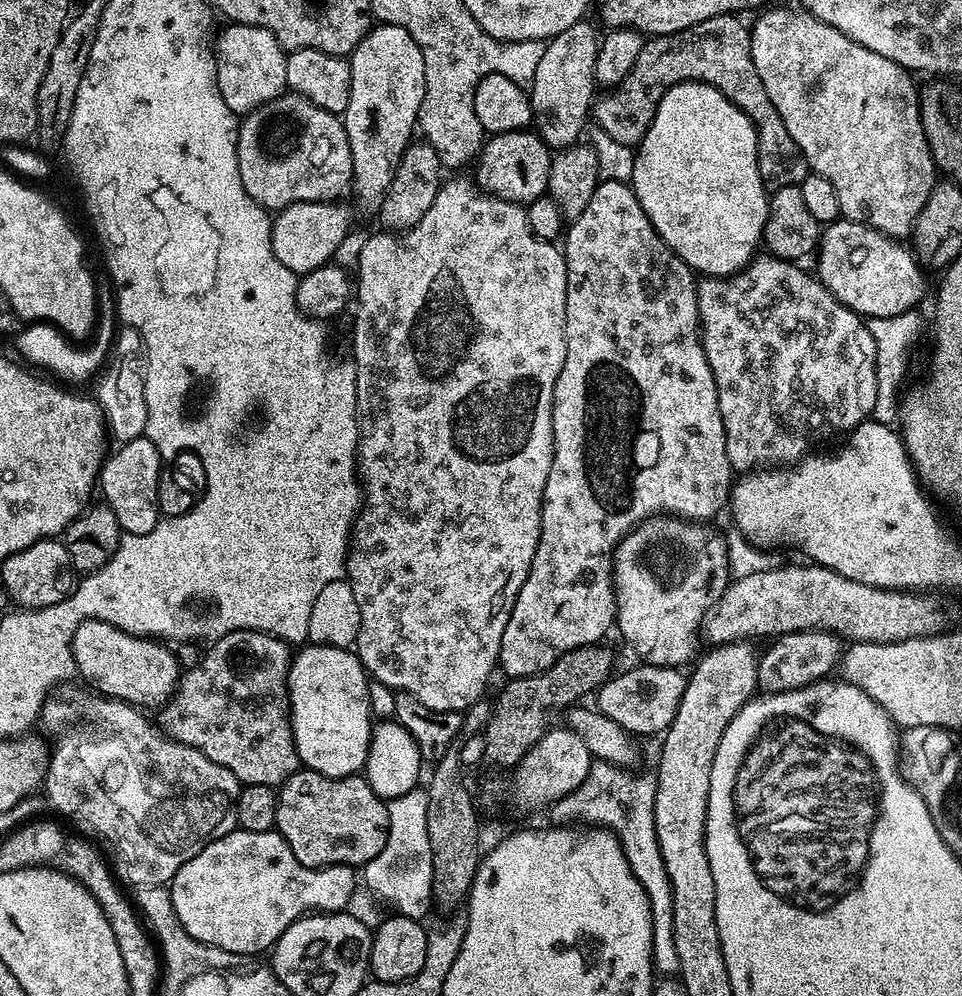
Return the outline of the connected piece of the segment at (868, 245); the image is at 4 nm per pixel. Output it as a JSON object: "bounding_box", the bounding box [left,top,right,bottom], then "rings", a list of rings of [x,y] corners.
{"bounding_box":[815,219,928,318],"rings":[[[839,219],[823,229],[818,251],[815,253],[815,275],[824,288],[838,302],[845,304],[861,318],[894,318],[903,312],[913,311],[916,303],[924,296],[928,284],[924,281],[925,269],[916,259],[911,247],[903,248],[899,239],[882,234],[869,224],[859,224],[853,220]]]}

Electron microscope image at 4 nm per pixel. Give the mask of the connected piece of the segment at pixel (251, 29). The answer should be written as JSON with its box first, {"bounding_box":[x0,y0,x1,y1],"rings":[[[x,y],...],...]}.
{"bounding_box":[214,24,286,114],"rings":[[[253,24],[227,25],[229,28],[219,36],[214,44],[216,53],[216,81],[220,96],[237,114],[247,114],[261,108],[266,102],[285,95],[286,82],[286,50],[278,42],[278,38],[270,30]]]}

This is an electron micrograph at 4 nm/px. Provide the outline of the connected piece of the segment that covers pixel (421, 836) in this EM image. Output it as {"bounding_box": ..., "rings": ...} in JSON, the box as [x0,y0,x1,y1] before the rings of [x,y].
{"bounding_box":[362,788,433,921],"rings":[[[415,788],[396,796],[388,805],[390,828],[386,846],[362,868],[362,880],[369,890],[388,902],[399,915],[423,921],[433,905],[433,866],[431,848],[426,830],[428,793]]]}

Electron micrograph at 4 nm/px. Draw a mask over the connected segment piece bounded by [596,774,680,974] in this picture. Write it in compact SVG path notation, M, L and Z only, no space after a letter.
M638 774L634 780L616 780L616 788L612 788L612 800L608 800L608 804L600 804L604 796L596 796L596 826L603 826L616 833L620 847L624 850L624 857L628 859L628 865L640 879L640 884L652 904L652 954L655 971L664 972L660 974L676 974L680 971L680 963L678 950L674 950L672 933L672 887L656 837L655 797L656 786L651 775Z

